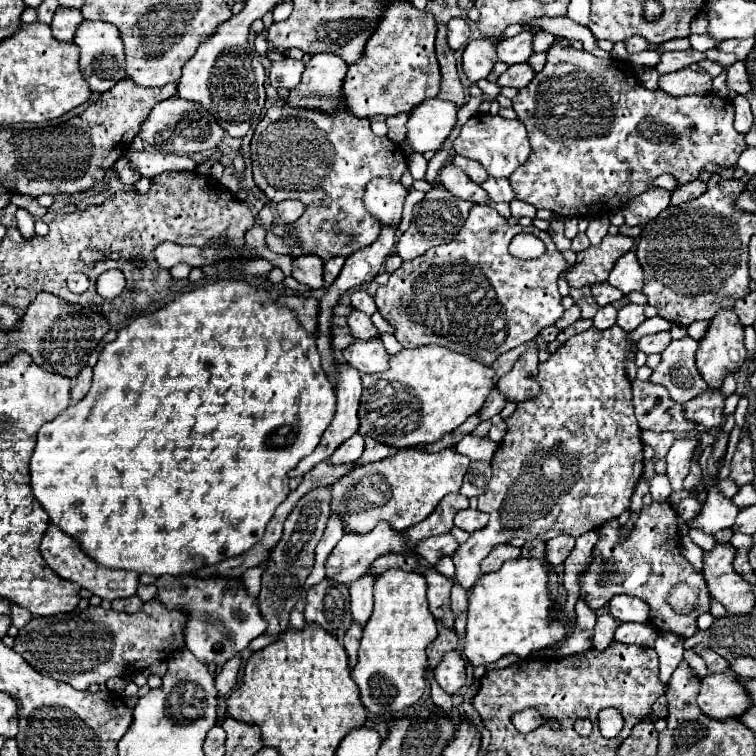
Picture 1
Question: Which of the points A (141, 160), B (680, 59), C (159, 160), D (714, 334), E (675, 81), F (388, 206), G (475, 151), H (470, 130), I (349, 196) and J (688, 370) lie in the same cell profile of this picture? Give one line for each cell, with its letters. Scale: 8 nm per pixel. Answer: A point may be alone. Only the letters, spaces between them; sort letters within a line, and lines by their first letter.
A C
B
D
E
F
G H
I
J

